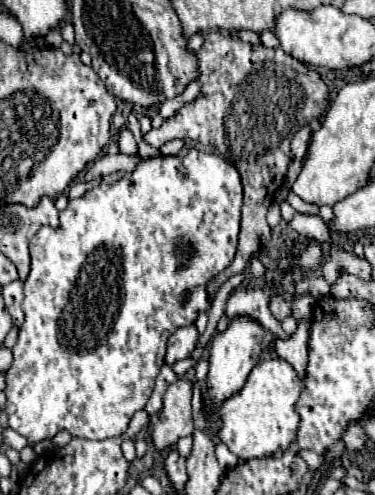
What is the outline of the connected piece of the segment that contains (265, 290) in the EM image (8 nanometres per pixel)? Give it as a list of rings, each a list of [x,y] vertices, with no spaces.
[[[267,282],[263,288],[235,288],[227,298],[227,318],[233,316],[253,316],[255,320],[261,320],[263,328],[267,328],[275,338],[285,338],[285,330],[281,328],[281,322],[275,320],[275,316],[269,310],[273,294],[273,282]]]

